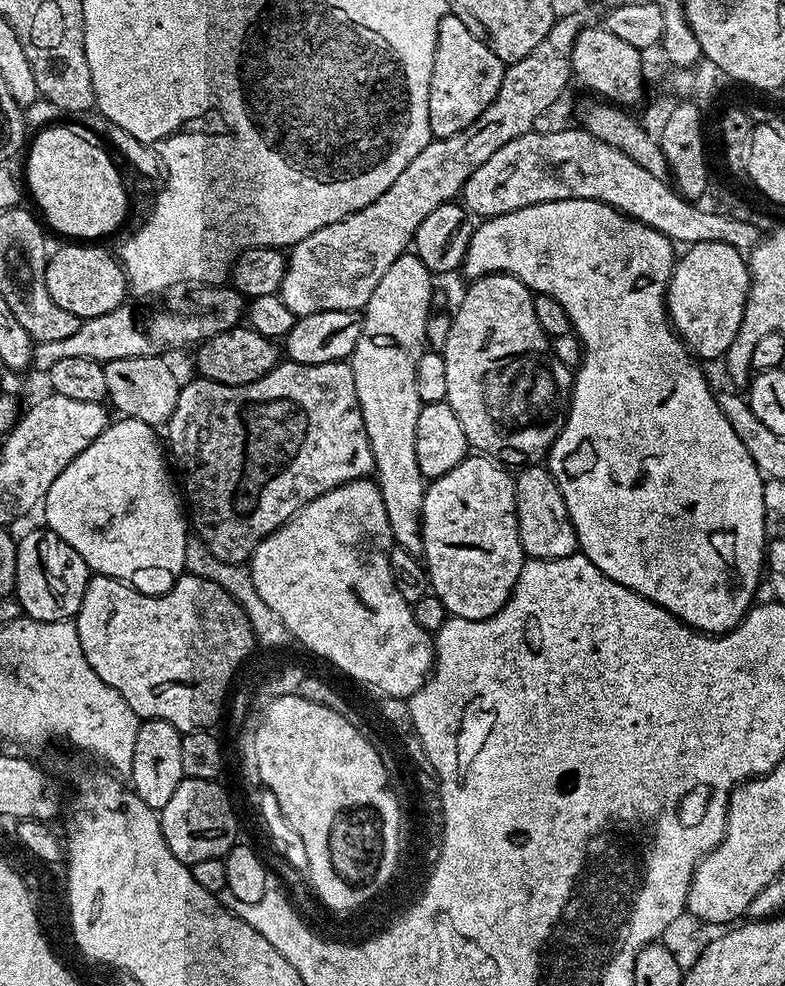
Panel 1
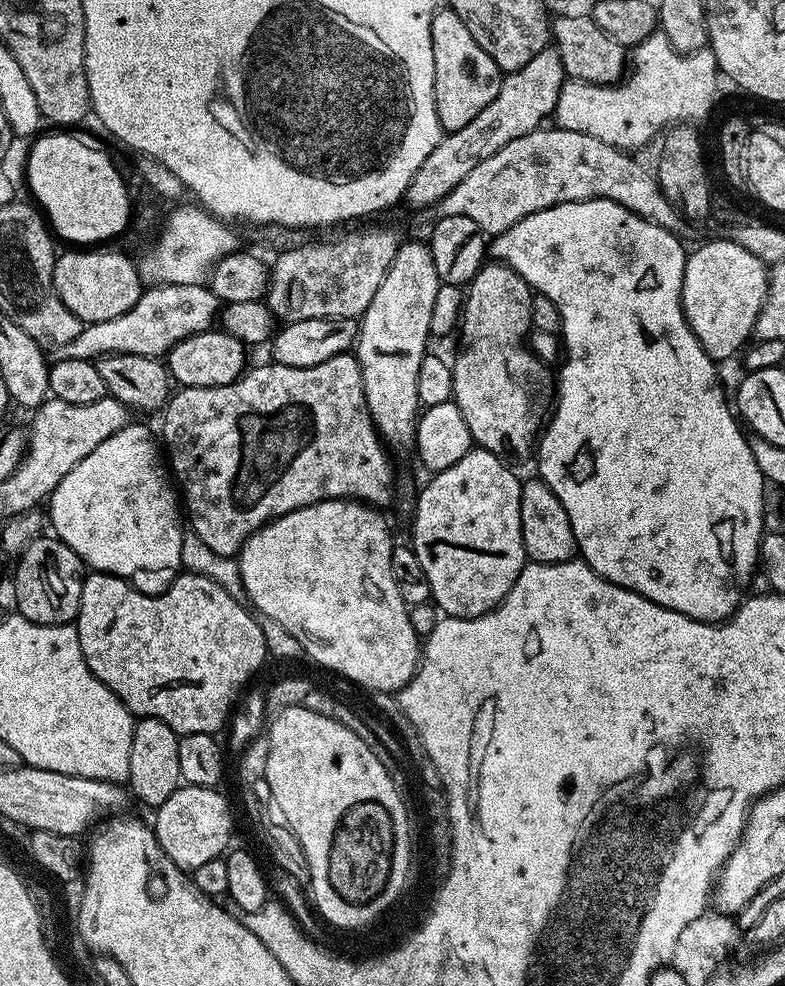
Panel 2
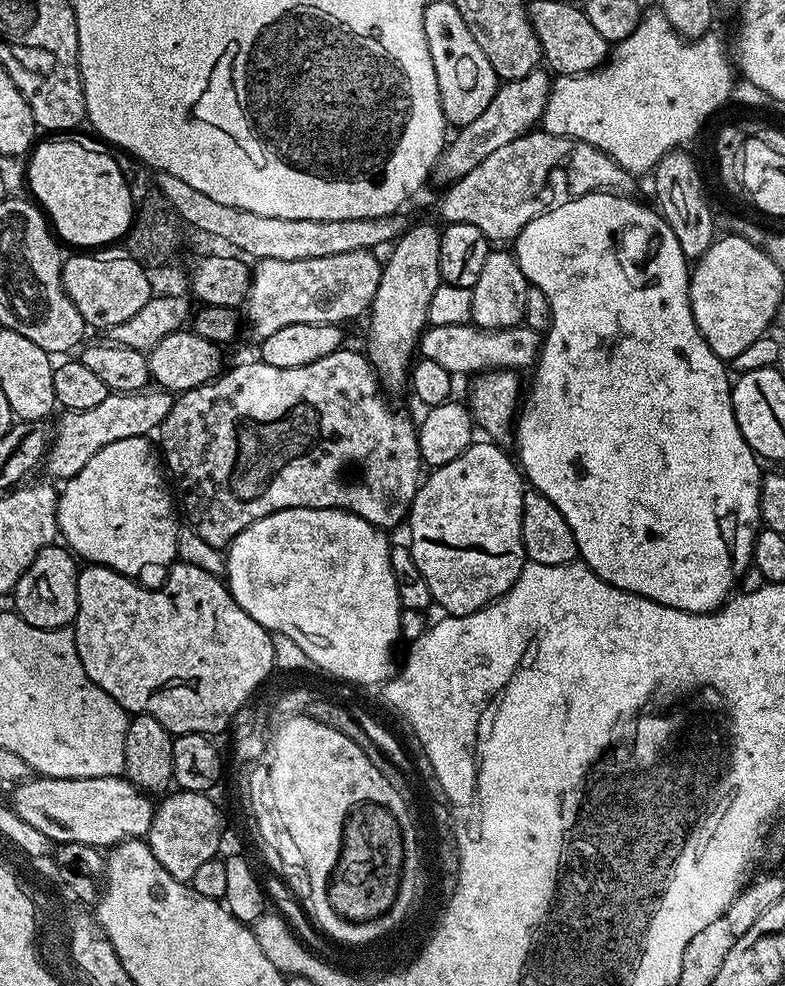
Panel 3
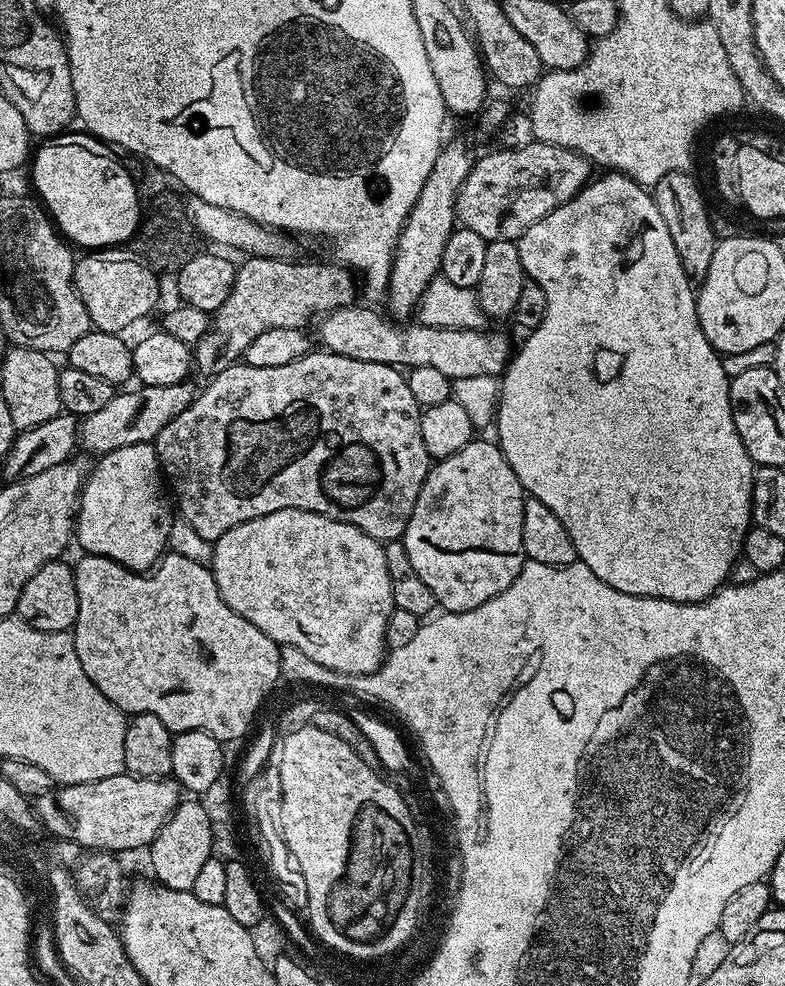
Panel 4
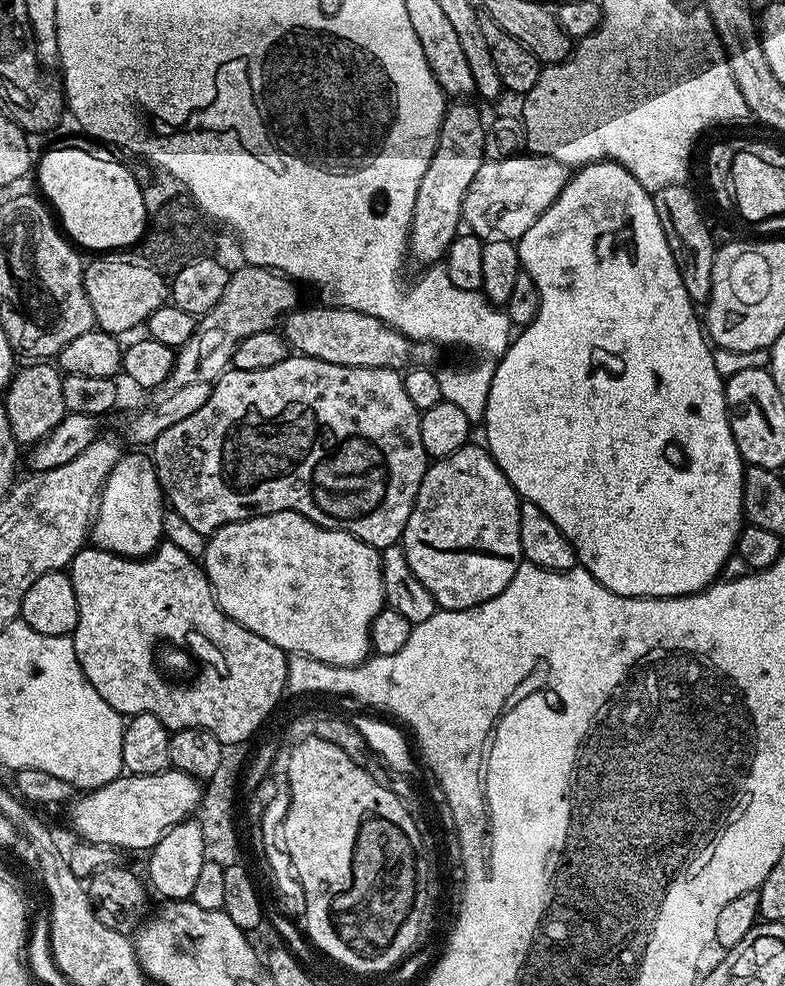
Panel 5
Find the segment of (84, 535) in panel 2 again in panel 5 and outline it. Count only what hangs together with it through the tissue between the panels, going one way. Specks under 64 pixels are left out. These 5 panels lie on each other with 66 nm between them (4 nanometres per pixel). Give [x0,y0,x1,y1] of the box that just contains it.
[90,450,166,558]

